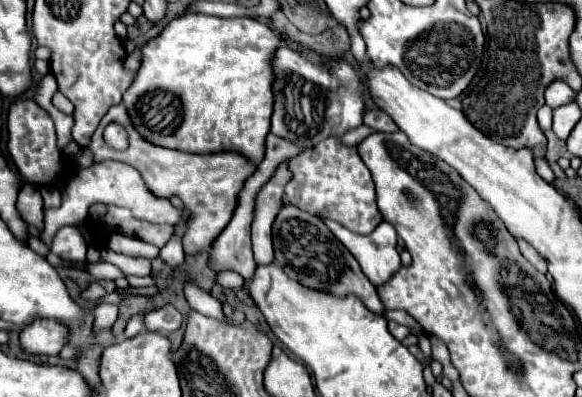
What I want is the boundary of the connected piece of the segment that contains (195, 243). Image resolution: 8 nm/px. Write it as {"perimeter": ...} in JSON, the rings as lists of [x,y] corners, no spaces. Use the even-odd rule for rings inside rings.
{"perimeter":[[[115,105],[105,113],[97,131],[91,137],[89,151],[93,153],[93,163],[105,161],[105,159],[117,159],[117,161],[129,163],[131,167],[137,167],[137,171],[141,171],[141,177],[145,179],[145,185],[149,185],[149,191],[157,195],[159,199],[179,197],[183,201],[185,209],[191,213],[187,231],[181,237],[181,243],[187,255],[197,255],[201,251],[207,251],[207,247],[213,245],[213,239],[217,239],[217,235],[233,217],[233,209],[237,205],[237,193],[241,191],[245,179],[255,171],[255,167],[245,157],[231,151],[211,153],[211,155],[191,155],[191,153],[181,153],[181,151],[173,151],[165,147],[155,147],[147,143],[133,129],[131,119],[123,105]],[[113,121],[123,125],[129,135],[129,147],[125,151],[113,151],[103,141],[103,129]]]}

